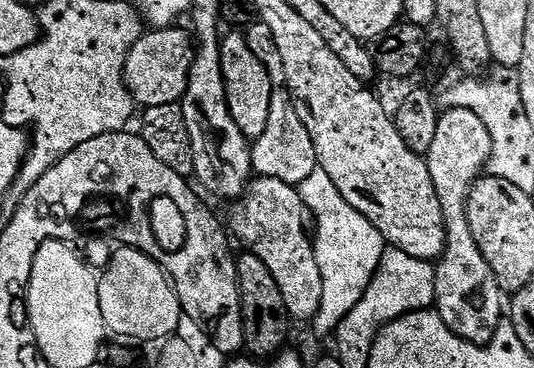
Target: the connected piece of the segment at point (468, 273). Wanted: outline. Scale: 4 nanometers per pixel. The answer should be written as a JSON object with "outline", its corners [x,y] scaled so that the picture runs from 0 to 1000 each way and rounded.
{"outline":[[[848,288],[826,307],[813,391],[805,391],[805,413],[798,421],[805,489],[813,489],[813,522],[820,522],[820,554],[828,554],[828,598],[835,609],[835,674],[830,696],[815,715],[813,840],[828,859],[828,870],[835,870],[835,891],[843,891],[843,902],[897,940],[910,940],[918,924],[925,924],[925,902],[933,902],[948,853],[948,802],[936,785],[933,750],[925,750],[925,728],[918,728],[918,717],[910,717],[910,696],[903,696],[903,674],[895,674],[895,660],[888,652],[888,630],[880,625],[876,595],[876,535],[884,503],[908,470],[919,421],[921,372],[910,337],[903,337],[903,326],[888,304],[863,288]]]}

